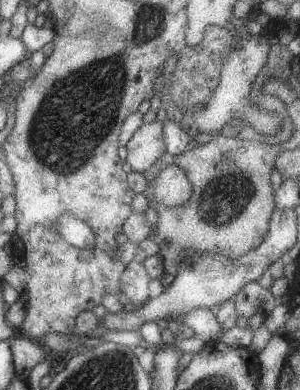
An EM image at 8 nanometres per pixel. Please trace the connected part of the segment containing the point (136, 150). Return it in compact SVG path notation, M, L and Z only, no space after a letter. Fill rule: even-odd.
M153 121L142 124L125 145L126 162L131 171L141 174L166 150L162 139L162 123Z

